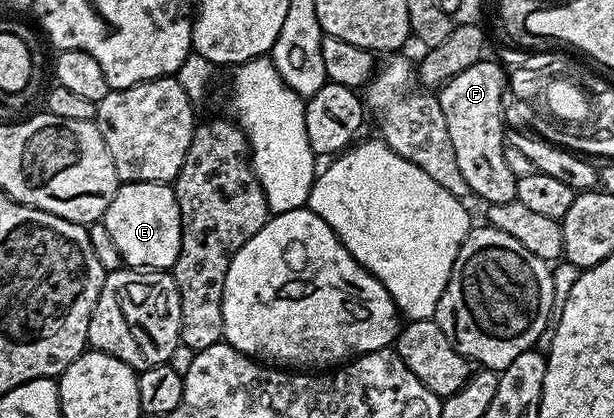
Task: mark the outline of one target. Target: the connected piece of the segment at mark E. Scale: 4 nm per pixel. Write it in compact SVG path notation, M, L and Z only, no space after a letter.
M126 182L117 185L114 200L103 219L106 232L114 236L121 259L141 270L167 270L178 260L180 213L175 189L167 182Z

